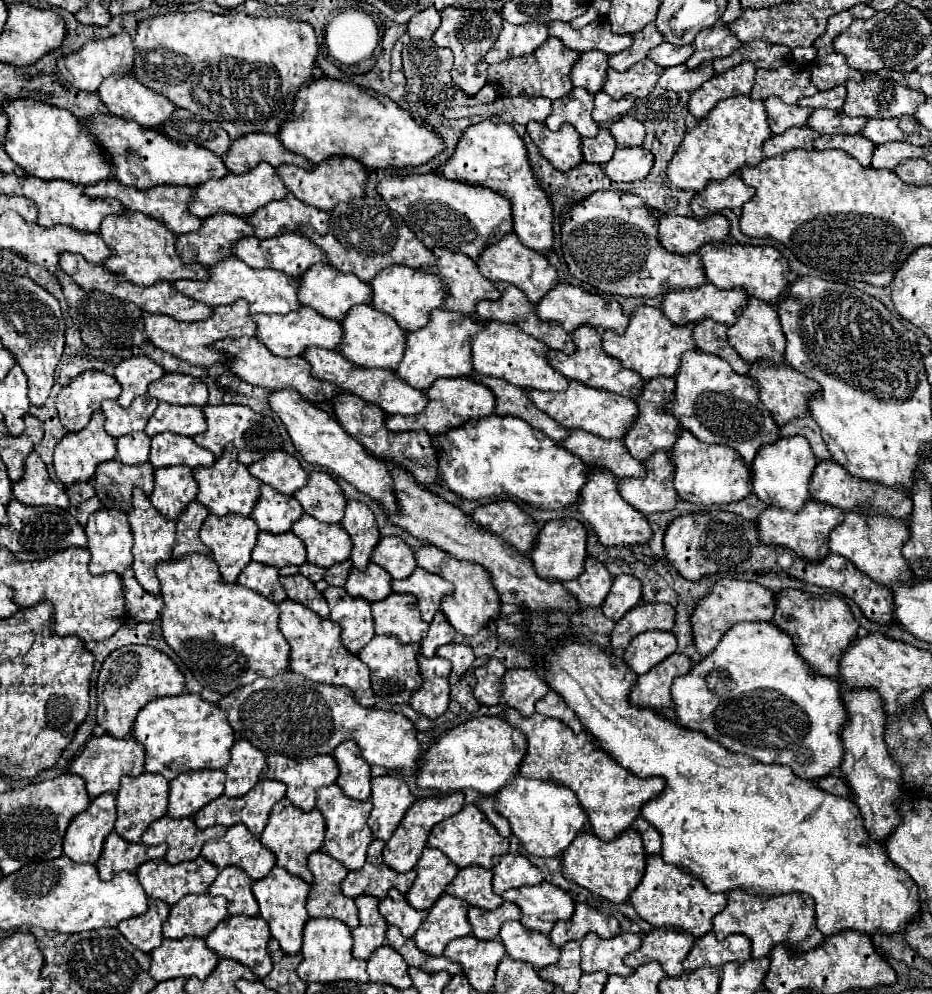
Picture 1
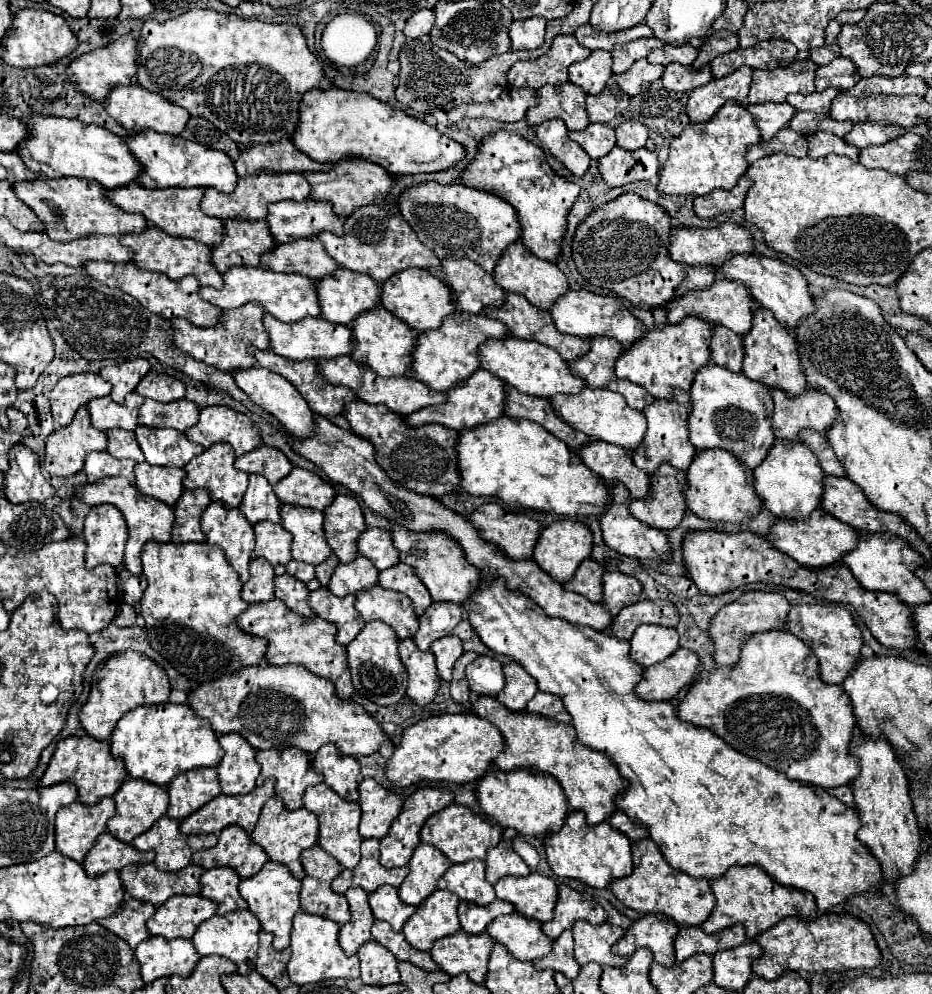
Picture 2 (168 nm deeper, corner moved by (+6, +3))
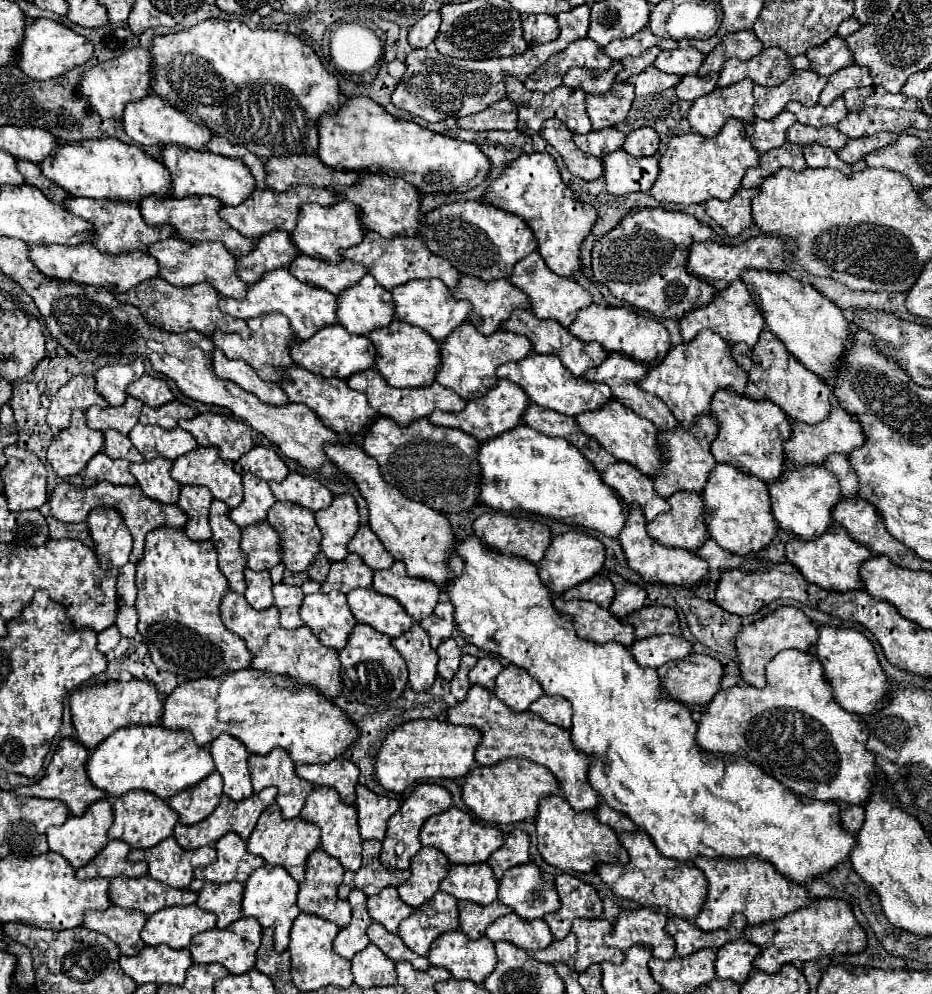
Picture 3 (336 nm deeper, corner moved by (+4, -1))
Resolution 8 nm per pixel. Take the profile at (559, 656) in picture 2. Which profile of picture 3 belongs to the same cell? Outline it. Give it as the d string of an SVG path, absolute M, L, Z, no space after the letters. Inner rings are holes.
M475 535L463 541L455 539L455 553L465 565L461 575L447 583L445 593L455 607L453 619L459 631L475 647L501 655L535 675L547 695L563 695L573 705L571 741L575 749L591 759L587 773L591 787L611 809L629 815L641 831L647 831L665 857L693 861L697 855L733 859L757 855L799 885L849 857L855 837L841 827L839 805L799 797L747 759L705 753L695 741L697 723L689 707L663 695L657 671L635 665L631 651L623 649L623 645L595 645L577 637L571 617L563 617L555 609L553 593L541 583L533 563L523 557L497 553Z

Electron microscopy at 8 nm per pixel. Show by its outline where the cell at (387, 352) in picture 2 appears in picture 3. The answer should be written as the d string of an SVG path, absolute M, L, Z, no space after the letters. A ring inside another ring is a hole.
M395 319L391 327L379 329L379 333L369 333L369 339L377 347L377 371L395 387L427 387L435 381L437 369L441 367L441 347L423 329Z

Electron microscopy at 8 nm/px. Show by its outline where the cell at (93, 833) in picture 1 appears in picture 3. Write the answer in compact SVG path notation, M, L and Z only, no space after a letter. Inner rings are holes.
M99 799L93 805L87 807L87 811L81 817L69 817L61 827L47 829L47 841L49 849L55 853L61 853L75 869L87 865L105 845L107 845L107 831L113 821L113 809L107 799Z

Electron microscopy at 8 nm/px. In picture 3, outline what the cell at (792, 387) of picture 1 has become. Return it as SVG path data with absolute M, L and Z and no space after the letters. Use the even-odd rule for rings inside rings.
M835 407L831 409L831 417L827 421L821 421L819 425L793 425L793 435L791 441L787 441L785 445L785 455L787 461L793 465L823 465L827 455L831 453L849 455L863 443L865 443L865 435L861 431L861 425L847 411Z

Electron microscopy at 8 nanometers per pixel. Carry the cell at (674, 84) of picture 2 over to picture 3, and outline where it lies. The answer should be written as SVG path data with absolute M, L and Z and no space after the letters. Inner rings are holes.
M711 73L707 77L697 77L697 75L683 77L681 83L675 87L677 97L685 99L685 101L695 101L695 99L711 93L717 87L717 79L719 79L719 73Z

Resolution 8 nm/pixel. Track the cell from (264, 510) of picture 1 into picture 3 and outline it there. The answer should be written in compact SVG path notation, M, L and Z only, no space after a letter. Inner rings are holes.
M247 473L243 475L243 503L229 511L229 519L239 527L247 527L257 521L265 521L267 509L275 503L275 495L269 483Z

